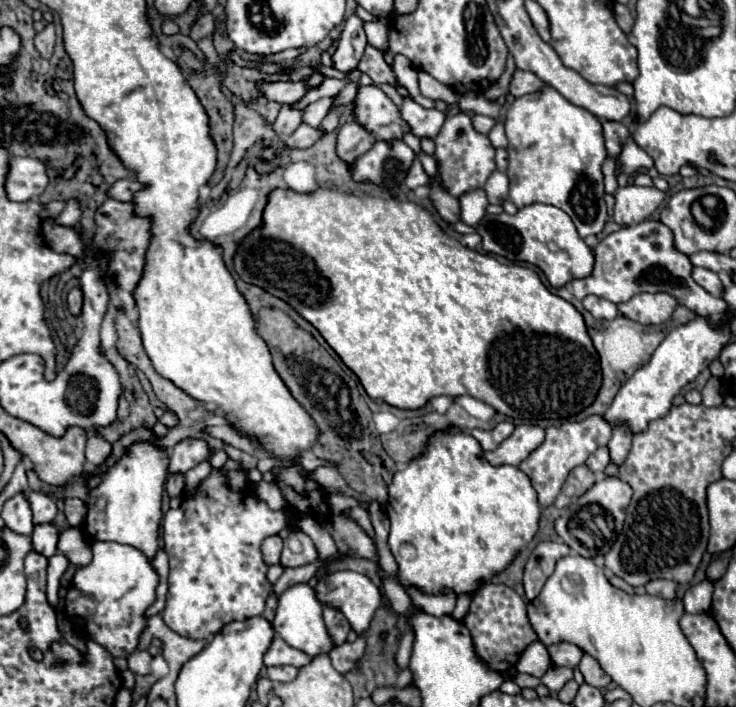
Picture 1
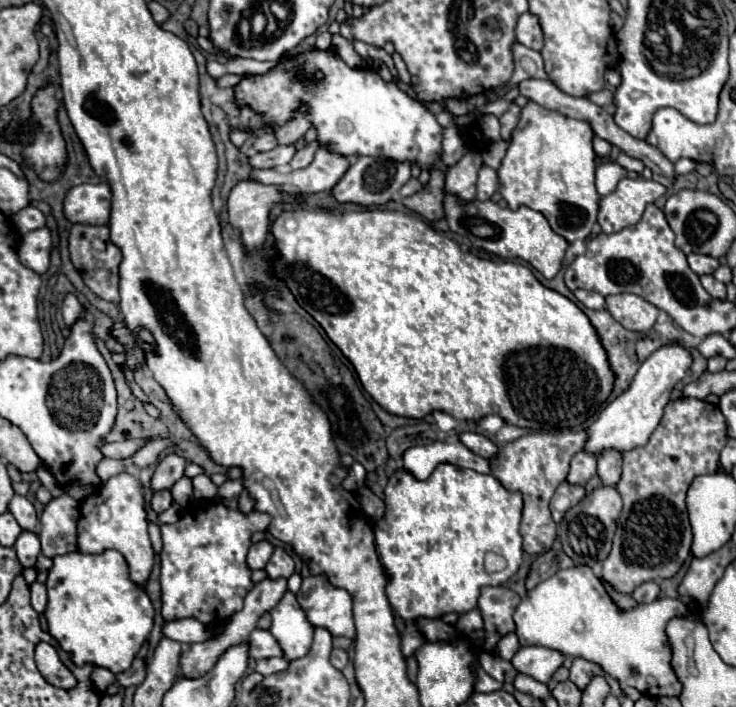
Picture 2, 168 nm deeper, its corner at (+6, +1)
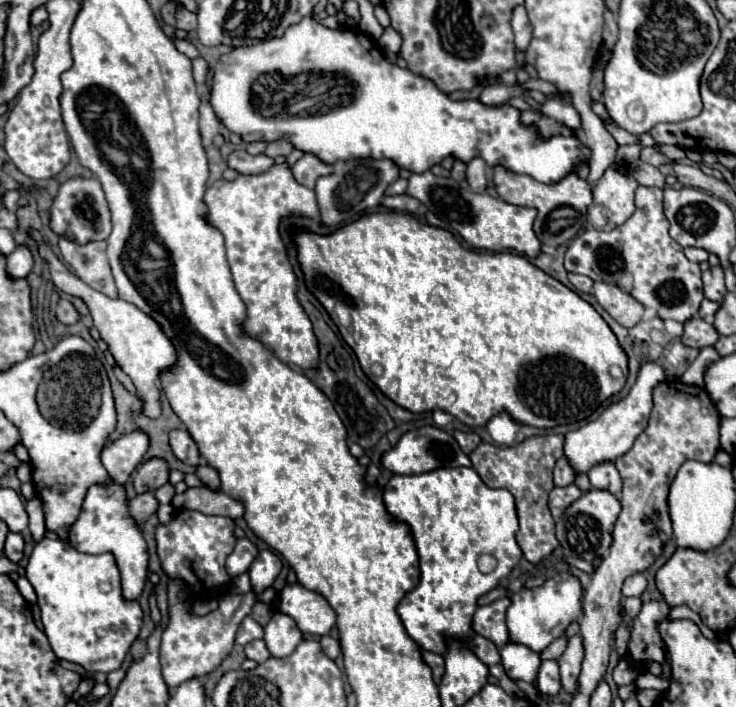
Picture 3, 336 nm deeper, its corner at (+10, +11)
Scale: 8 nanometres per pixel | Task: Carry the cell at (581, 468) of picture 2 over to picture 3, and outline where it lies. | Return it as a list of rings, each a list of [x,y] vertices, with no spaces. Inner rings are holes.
[[[562,457],[556,461],[556,467],[554,467],[554,485],[556,487],[566,487],[570,483],[574,483],[576,479],[576,473],[570,469],[568,461]]]

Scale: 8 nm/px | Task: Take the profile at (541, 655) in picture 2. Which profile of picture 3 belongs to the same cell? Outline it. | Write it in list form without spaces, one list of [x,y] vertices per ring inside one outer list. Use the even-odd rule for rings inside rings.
[[[506,643],[500,651],[502,655],[502,667],[506,671],[506,675],[512,681],[534,681],[540,669],[540,655],[534,653],[532,649],[518,645],[518,643]]]

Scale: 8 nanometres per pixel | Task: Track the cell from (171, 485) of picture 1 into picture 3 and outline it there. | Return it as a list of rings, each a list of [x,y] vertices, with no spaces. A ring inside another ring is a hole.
[[[142,493],[136,495],[134,499],[128,499],[128,511],[130,517],[136,521],[136,525],[142,525],[158,507],[158,501],[154,499],[152,493]]]

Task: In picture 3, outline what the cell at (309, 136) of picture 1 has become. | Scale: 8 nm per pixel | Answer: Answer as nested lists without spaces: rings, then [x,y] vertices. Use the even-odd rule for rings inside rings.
[[[234,151],[228,155],[228,167],[238,171],[240,175],[258,175],[266,173],[272,167],[274,159],[266,155],[248,155],[246,151]]]

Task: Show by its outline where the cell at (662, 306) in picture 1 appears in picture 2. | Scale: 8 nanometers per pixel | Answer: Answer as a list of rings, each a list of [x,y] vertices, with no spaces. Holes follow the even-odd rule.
[[[620,293],[620,295],[608,295],[606,297],[606,309],[612,313],[612,317],[630,331],[648,331],[660,311],[650,301],[632,295],[632,293]]]

